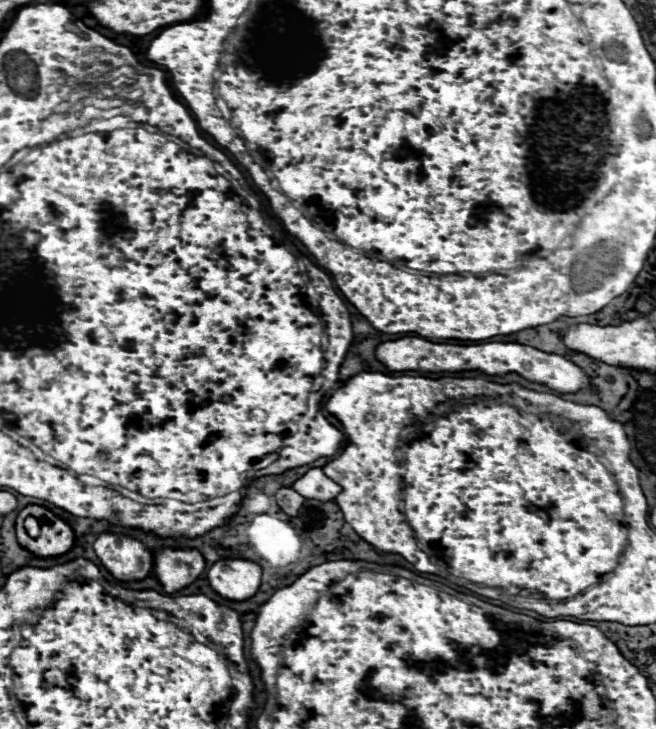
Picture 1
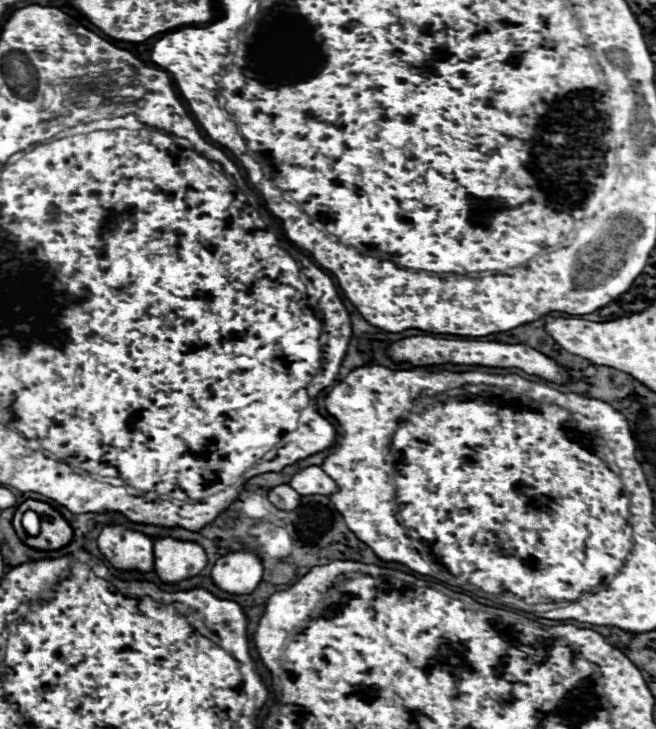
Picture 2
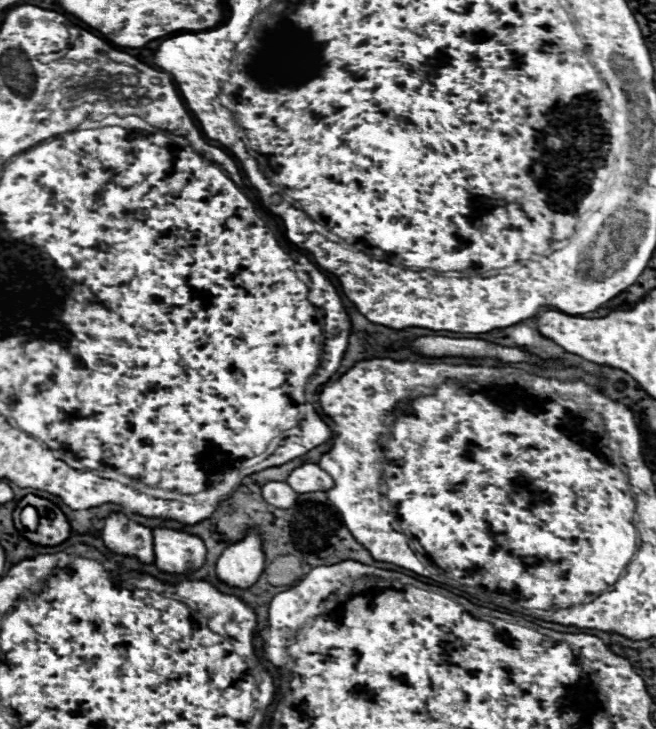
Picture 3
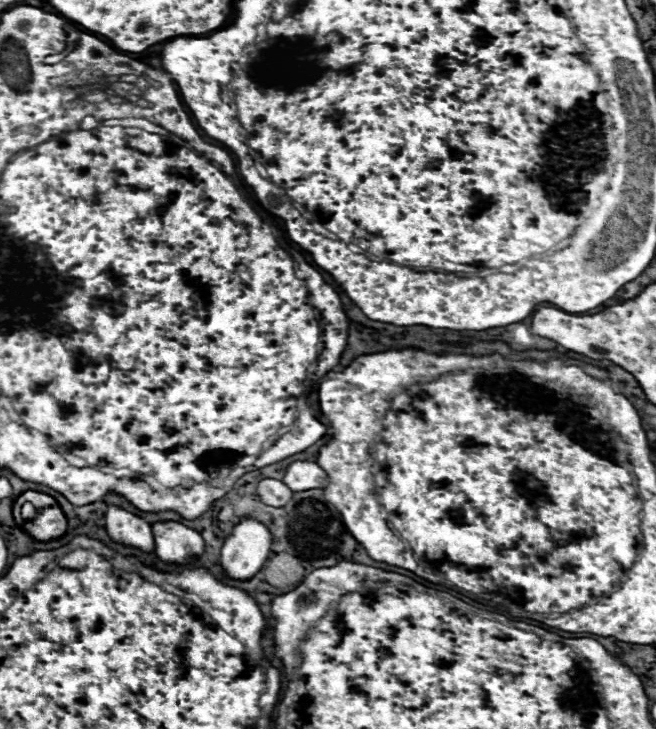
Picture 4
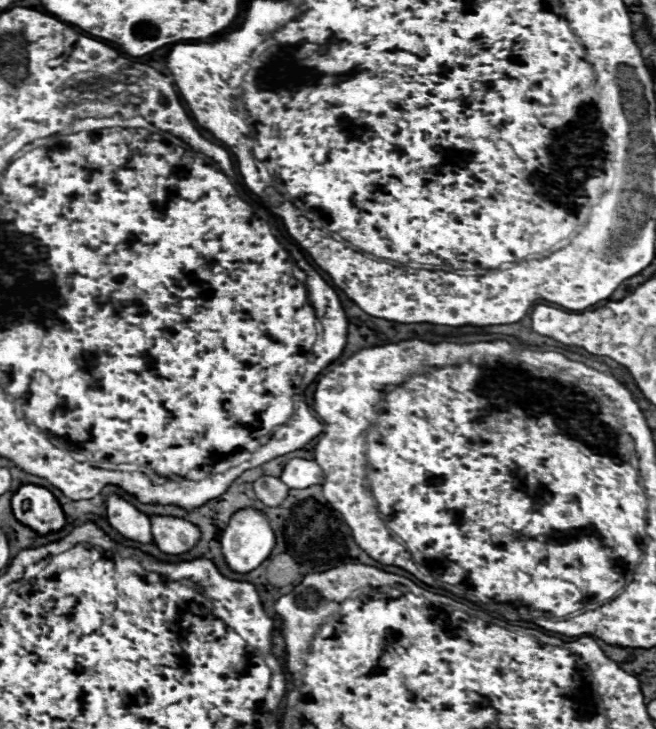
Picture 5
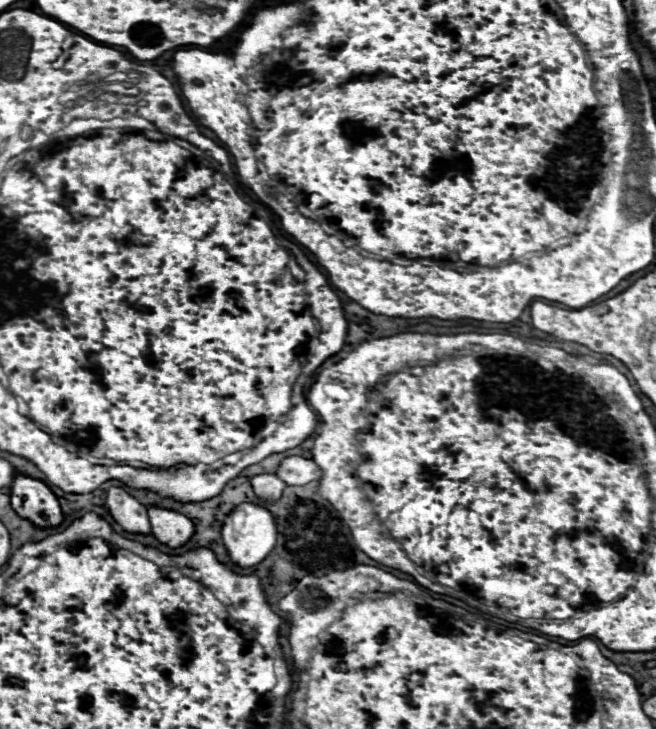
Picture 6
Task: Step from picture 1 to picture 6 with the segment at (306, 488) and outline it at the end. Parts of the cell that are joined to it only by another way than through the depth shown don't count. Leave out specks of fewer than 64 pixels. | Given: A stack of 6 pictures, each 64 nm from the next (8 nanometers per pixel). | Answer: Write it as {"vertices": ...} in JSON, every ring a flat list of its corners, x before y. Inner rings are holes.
{"vertices":[[288,456,280,462,276,470,278,478,282,478,288,486,304,486,312,480,322,478,322,470,312,462,302,456]]}

